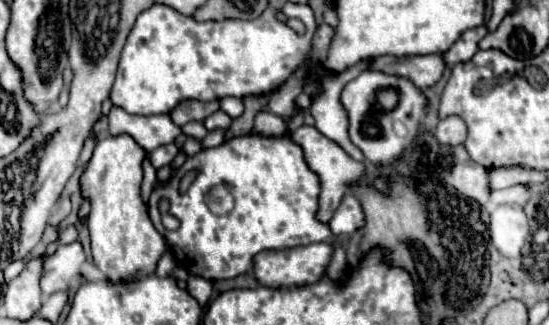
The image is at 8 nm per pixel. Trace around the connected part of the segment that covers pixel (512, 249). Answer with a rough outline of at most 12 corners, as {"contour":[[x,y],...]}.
{"contour":[[522,208],[490,214],[490,238],[502,256],[520,258],[530,226]]}

